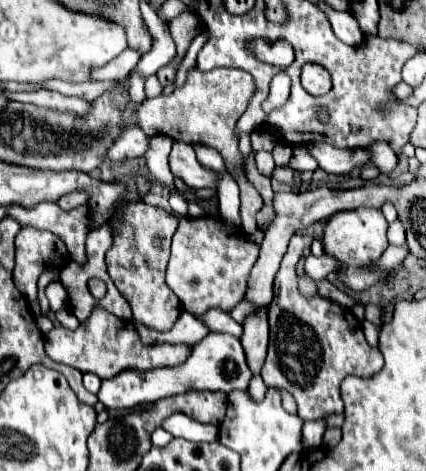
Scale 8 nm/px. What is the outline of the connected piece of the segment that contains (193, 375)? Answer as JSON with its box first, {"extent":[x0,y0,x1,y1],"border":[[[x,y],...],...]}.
{"extent":[98,333,252,409],"border":[[[208,333],[194,345],[190,357],[174,367],[158,367],[150,371],[124,371],[112,379],[104,379],[98,391],[98,399],[108,409],[132,409],[138,405],[152,405],[162,397],[182,395],[190,389],[208,389],[230,393],[234,389],[246,389],[252,373],[248,371],[246,357],[240,341],[228,333]]]}

